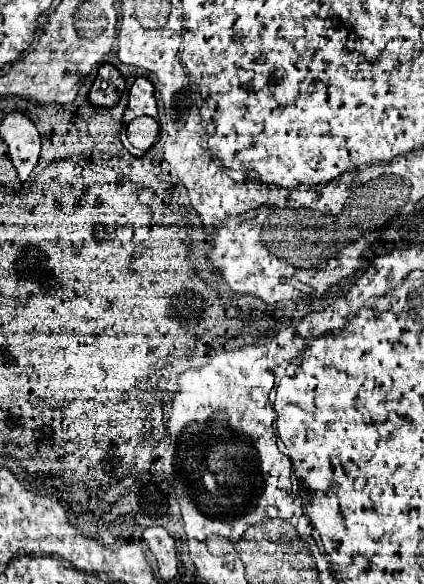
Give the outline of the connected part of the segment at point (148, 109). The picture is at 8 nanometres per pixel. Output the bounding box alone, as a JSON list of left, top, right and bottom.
[124,79,158,121]

